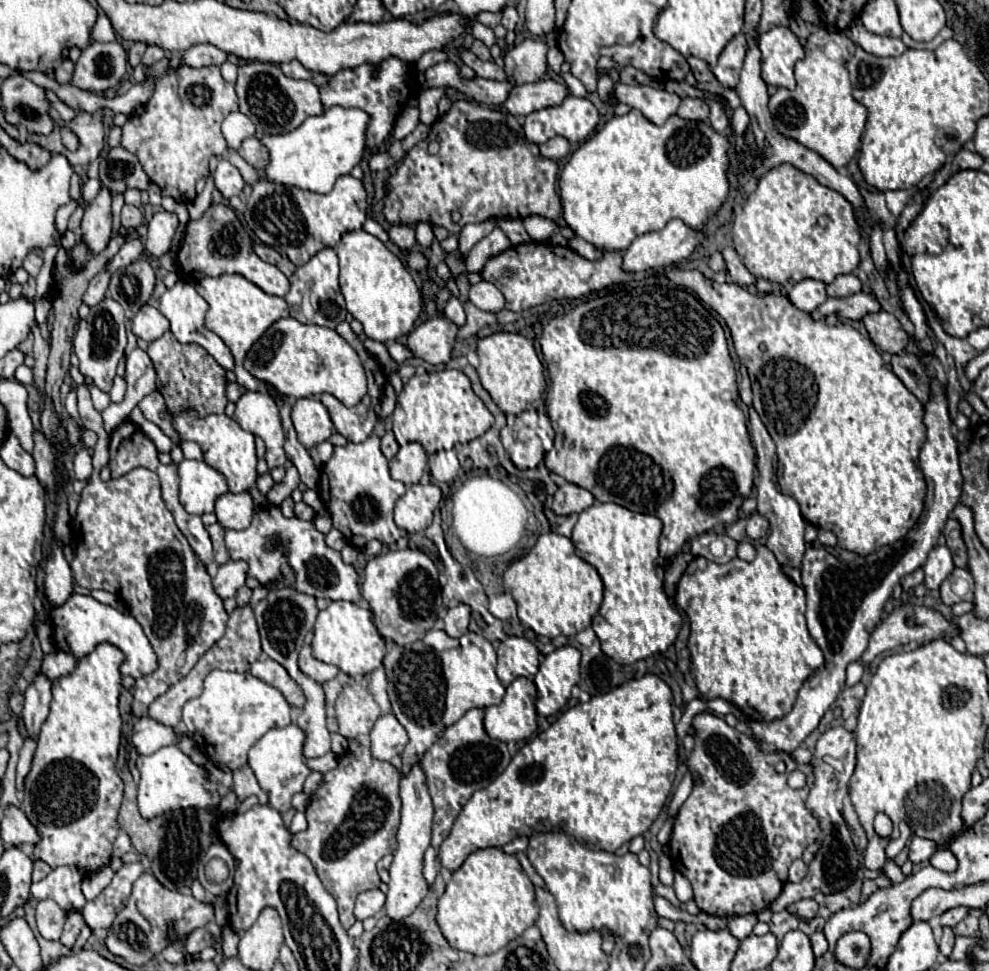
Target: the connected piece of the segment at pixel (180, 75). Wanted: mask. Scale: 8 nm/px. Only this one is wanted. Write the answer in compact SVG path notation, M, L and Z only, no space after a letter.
M161 59L153 65L145 65L145 79L153 79L155 89L149 97L145 111L133 115L123 125L121 147L135 153L149 175L159 185L161 195L173 197L181 203L195 199L195 183L209 171L209 159L221 155L227 149L221 133L223 119L239 109L235 85L221 77L219 67L189 69L187 65L169 69L169 61Z

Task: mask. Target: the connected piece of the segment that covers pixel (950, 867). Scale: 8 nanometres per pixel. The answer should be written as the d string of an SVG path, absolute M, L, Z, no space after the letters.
M941 847L933 857L931 857L931 861L929 861L933 867L937 867L937 869L941 869L941 871L955 871L957 869L957 859L955 859L955 855L947 849L947 847Z

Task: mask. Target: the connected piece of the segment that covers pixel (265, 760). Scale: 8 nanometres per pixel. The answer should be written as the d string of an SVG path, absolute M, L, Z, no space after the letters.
M291 723L285 729L271 729L249 751L249 767L253 769L261 789L269 791L269 805L281 813L291 809L293 795L303 791L303 781L311 773L311 769L305 765L303 743L305 731L299 725Z

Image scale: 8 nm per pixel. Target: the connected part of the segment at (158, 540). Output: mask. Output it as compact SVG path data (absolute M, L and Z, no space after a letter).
M145 467L133 469L127 475L111 479L107 483L101 481L97 473L89 477L81 493L79 509L73 521L73 547L77 551L71 563L75 581L81 587L87 587L89 591L91 589L111 591L123 603L127 603L129 613L145 629L145 635L149 637L149 643L157 653L159 667L153 673L137 679L133 687L131 713L135 717L143 717L147 715L149 705L159 695L163 695L171 685L181 681L199 661L199 657L223 637L227 623L223 599L213 591L207 569L201 565L201 561L197 561L197 555L189 547L185 535L175 525L171 511L165 507L157 473Z

